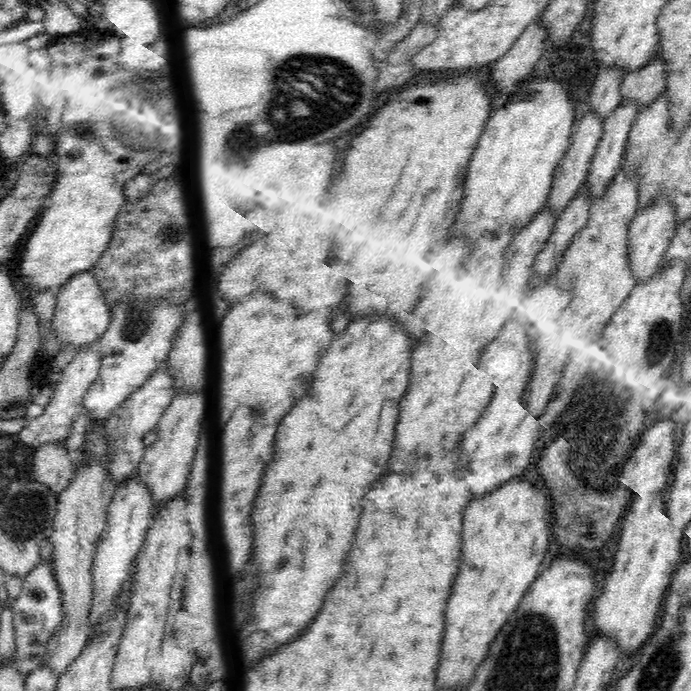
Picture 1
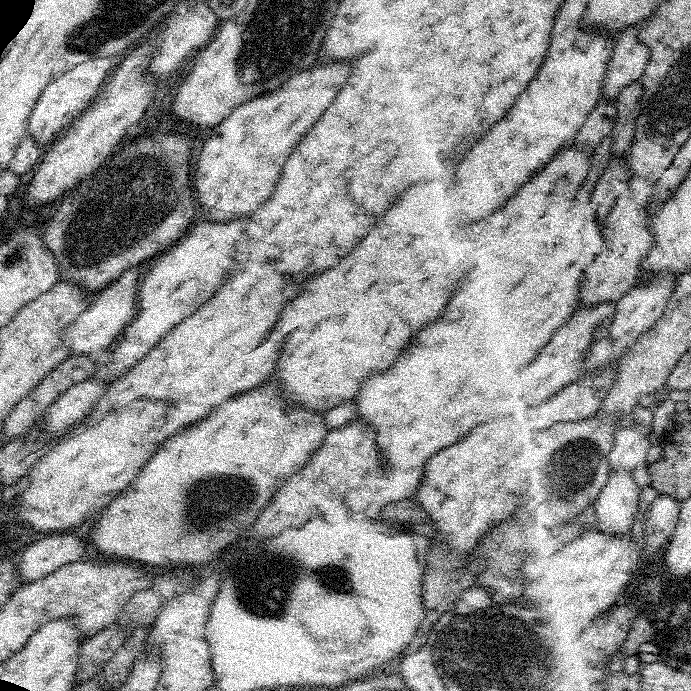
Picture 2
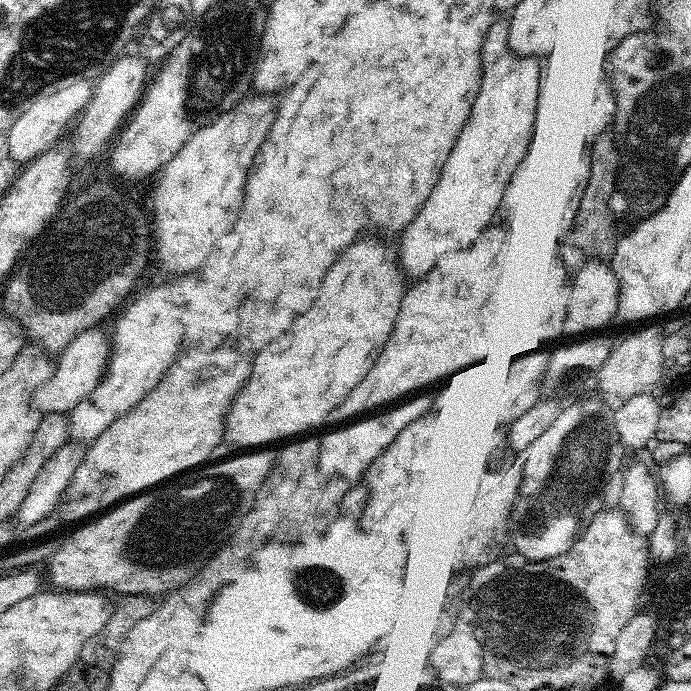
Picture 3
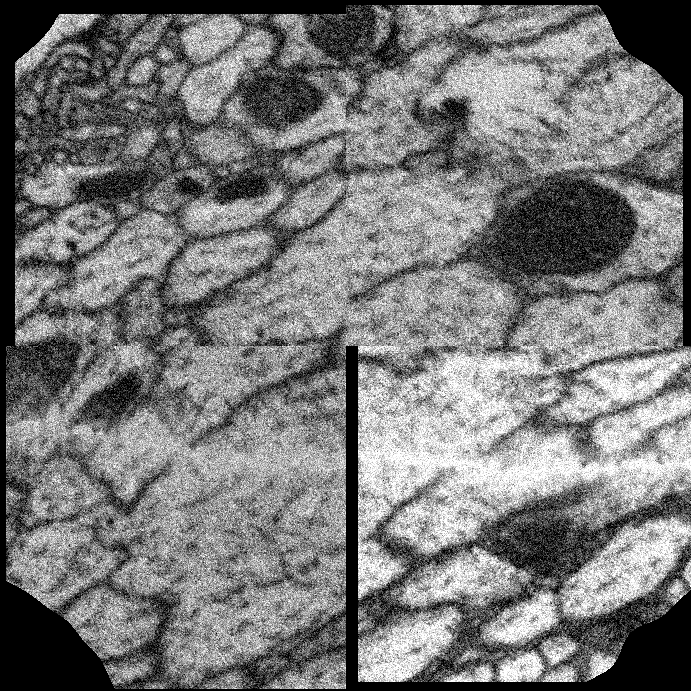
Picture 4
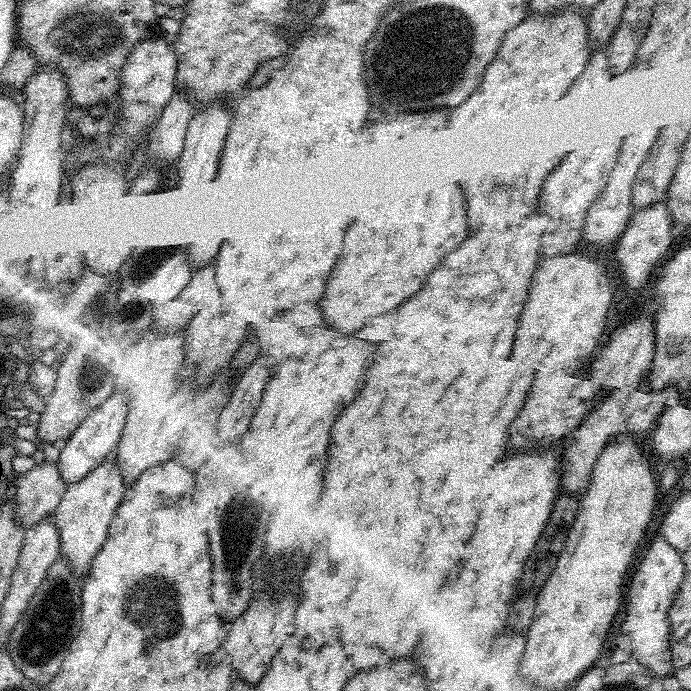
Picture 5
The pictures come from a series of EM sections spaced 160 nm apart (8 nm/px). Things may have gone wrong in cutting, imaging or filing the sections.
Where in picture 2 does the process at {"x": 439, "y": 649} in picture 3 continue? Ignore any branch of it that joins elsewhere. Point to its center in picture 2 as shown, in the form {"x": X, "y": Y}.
{"x": 421, "y": 676}

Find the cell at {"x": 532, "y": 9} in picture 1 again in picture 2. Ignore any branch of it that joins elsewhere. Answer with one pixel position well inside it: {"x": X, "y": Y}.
{"x": 96, "y": 590}

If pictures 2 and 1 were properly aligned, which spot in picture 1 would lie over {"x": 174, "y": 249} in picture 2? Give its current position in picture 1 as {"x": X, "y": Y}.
{"x": 527, "y": 390}

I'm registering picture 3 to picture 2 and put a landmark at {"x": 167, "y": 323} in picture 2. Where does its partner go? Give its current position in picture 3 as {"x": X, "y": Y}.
{"x": 161, "y": 351}

